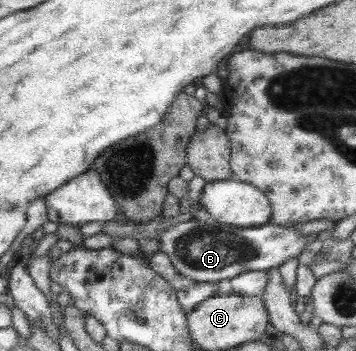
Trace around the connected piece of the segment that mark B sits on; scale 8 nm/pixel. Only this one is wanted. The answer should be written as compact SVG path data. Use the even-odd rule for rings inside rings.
M191 218L188 221L170 225L155 239L160 242L159 250L167 254L174 268L183 276L197 282L220 282L220 280L231 281L246 271L267 271L272 267L280 268L287 260L296 258L308 242L316 239L316 234L300 234L294 226L285 227L272 220L259 227L242 228L213 220L200 222L200 220Z

